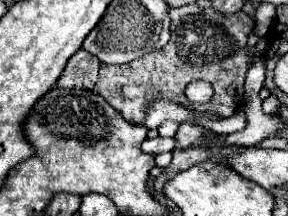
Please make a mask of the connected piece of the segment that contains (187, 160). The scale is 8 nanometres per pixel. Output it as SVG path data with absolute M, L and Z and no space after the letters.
M192 147L192 151L182 151L182 153L174 155L172 163L154 179L154 191L160 193L164 183L170 181L176 173L180 173L180 171L184 171L196 163L202 163L204 159L208 159L208 155L204 155L204 151L200 151L200 147Z

